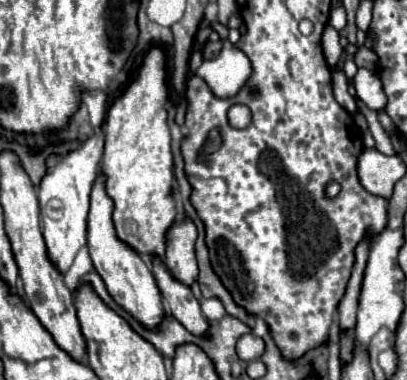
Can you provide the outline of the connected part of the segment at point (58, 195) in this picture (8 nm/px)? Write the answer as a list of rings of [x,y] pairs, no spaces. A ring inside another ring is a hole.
[[[92,135],[70,153],[52,153],[46,157],[46,175],[38,185],[40,217],[44,227],[44,239],[48,245],[48,255],[52,263],[56,263],[60,273],[68,271],[80,247],[86,245],[86,217],[90,207],[90,191],[102,159],[102,151],[104,135]]]

